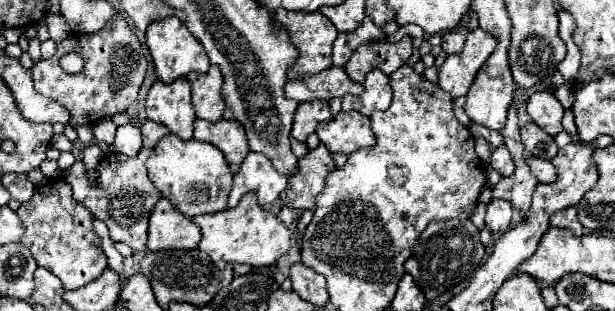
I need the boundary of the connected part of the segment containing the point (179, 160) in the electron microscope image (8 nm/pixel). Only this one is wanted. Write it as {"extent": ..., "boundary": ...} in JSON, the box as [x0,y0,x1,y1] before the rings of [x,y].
{"extent":[147,134,231,218],"boundary":[[[167,134],[159,140],[153,156],[147,160],[149,178],[155,188],[171,200],[171,204],[187,218],[197,214],[221,212],[227,208],[227,196],[231,192],[231,168],[225,164],[221,150],[199,140],[181,140],[175,134]]]}

